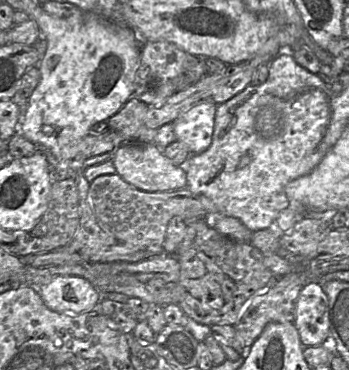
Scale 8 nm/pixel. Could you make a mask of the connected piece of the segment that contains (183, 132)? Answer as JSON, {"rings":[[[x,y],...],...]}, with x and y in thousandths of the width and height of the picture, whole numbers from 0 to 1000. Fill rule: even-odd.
{"rings":[[[610,276],[567,278],[493,332],[504,378],[527,386],[547,419],[573,416],[602,395],[619,292]]]}

